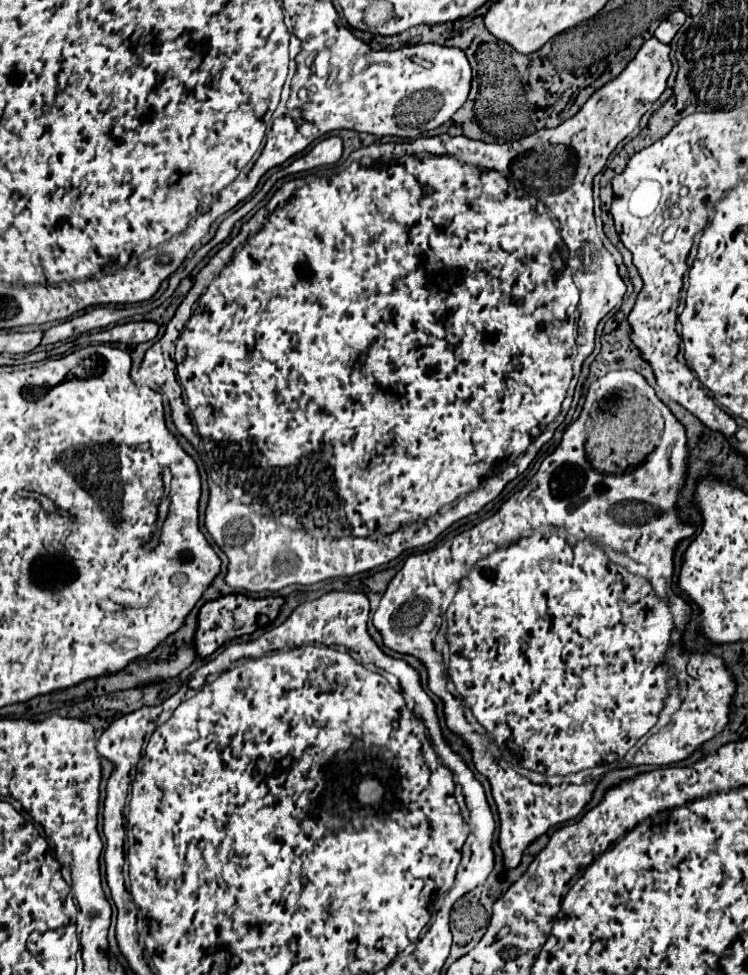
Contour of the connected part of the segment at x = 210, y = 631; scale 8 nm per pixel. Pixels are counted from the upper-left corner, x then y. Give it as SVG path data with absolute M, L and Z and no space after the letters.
M227 595L215 601L207 601L201 611L199 611L199 625L195 631L195 647L197 647L197 657L205 659L209 657L215 649L219 649L223 643L241 637L245 633L253 633L257 629L257 619L259 615L267 615L269 621L277 617L277 611L283 605L283 597L265 597L265 599L251 599L245 595Z

